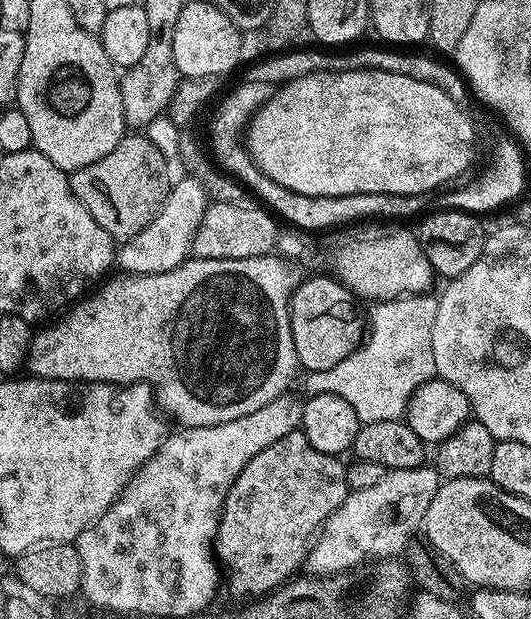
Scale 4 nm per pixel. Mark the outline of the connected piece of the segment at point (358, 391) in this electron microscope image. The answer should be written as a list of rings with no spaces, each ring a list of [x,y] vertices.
[[[431,293],[406,294],[403,298],[391,298],[388,302],[377,302],[371,307],[370,336],[372,339],[361,344],[342,364],[334,364],[334,368],[326,368],[328,374],[319,370],[305,373],[303,389],[311,394],[314,390],[323,390],[325,394],[342,396],[354,412],[358,412],[361,423],[378,420],[401,420],[408,413],[410,396],[422,384],[437,377],[434,364],[434,348],[432,333],[434,332],[434,316],[436,315],[436,298]]]

